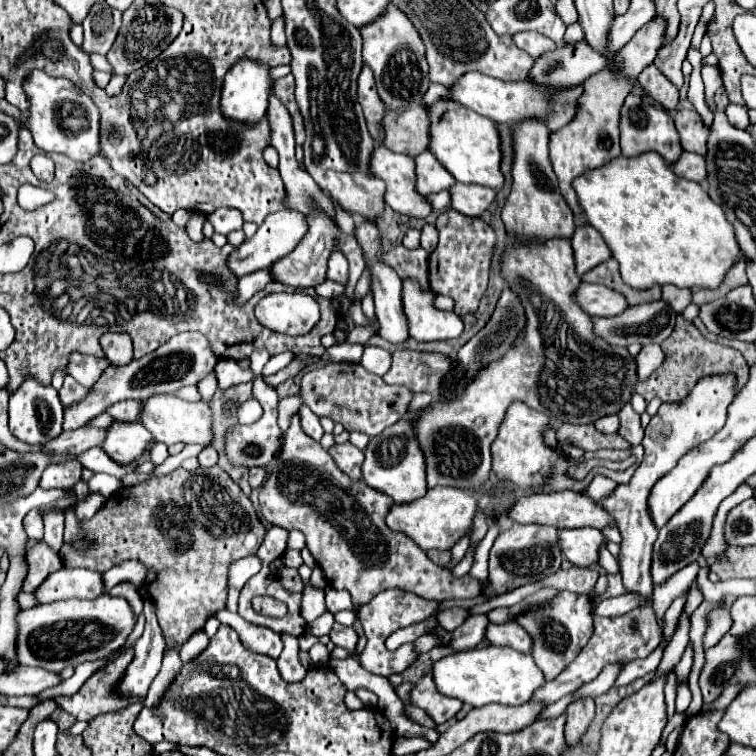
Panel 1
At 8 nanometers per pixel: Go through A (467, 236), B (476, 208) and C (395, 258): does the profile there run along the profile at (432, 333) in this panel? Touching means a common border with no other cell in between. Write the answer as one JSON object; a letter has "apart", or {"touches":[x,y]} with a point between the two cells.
{"A":{"touches":[458,314]},"B":"apart","C":{"touches":[417,280]}}

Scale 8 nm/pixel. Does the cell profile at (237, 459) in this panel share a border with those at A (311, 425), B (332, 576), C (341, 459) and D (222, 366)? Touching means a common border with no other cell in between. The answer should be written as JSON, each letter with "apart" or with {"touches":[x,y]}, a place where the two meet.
{"A":"apart","B":{"touches":[279,447]},"C":"apart","D":{"touches":[252,372]}}

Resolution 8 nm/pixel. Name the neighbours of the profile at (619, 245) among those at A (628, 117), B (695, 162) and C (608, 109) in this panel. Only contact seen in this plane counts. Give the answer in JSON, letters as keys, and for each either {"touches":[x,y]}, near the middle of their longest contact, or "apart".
{"A":{"touches":[648,151]},"B":{"touches":[685,177]},"C":{"touches":[583,173]}}

